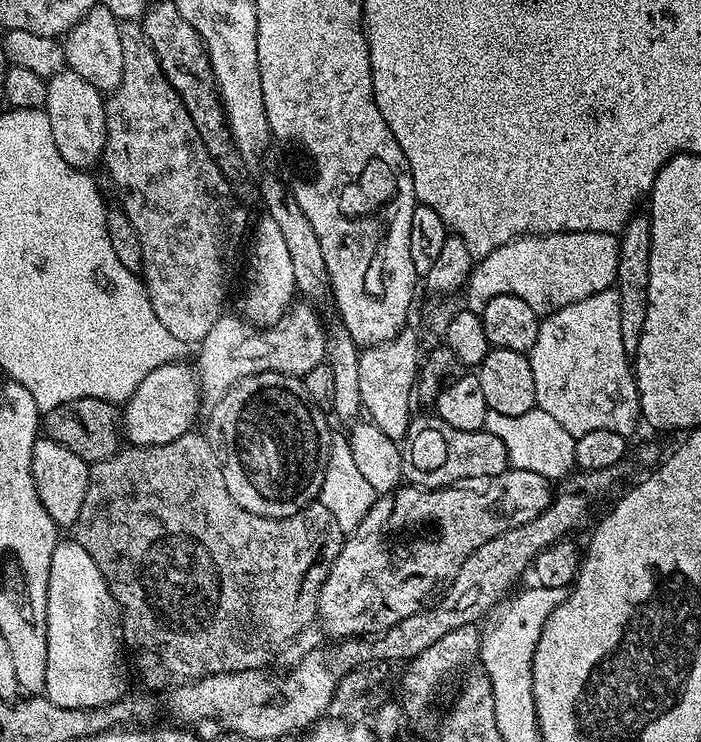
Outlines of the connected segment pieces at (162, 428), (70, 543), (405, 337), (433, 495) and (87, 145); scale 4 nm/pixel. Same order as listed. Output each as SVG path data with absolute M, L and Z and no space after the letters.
M183 363L158 366L158 370L150 370L150 374L138 382L138 390L134 390L122 408L122 436L129 445L154 446L174 442L174 438L182 438L182 434L195 425L192 423L202 409L200 381L195 371Z
M74 538L61 539L54 550L54 558L50 558L48 605L46 606L46 682L44 683L43 695L50 702L67 708L105 708L115 700L121 700L129 691L128 672L130 676L130 664L126 659L124 626L120 618L120 608L106 586L106 578L102 578L102 570L98 570L98 566L94 566L94 558L90 558L90 554L86 554L86 550L82 550L78 541Z
M406 326L394 338L381 344L367 345L360 352L358 362L359 389L363 411L369 412L371 423L376 424L392 440L403 441L414 419L414 389L420 374L422 348L412 326Z
M518 466L509 467L507 472L497 476L478 478L471 486L453 486L451 488L401 486L394 492L381 495L366 514L366 518L362 518L362 522L358 522L358 526L353 532L347 533L338 558L334 558L334 566L330 566L330 574L326 578L326 582L320 587L318 620L324 632L332 638L347 638L350 636L367 636L371 638L381 632L390 630L390 626L398 626L398 622L402 622L402 618L410 618L410 614L427 608L429 604L433 603L443 593L444 589L452 583L452 579L458 574L462 562L466 562L466 558L470 558L470 554L474 554L474 550L478 550L478 546L482 546L482 542L490 542L490 538L498 538L498 534L538 518L538 514L542 514L542 510L546 510L546 506L550 506L553 495L554 488L547 477L542 474L534 474L530 470L522 470Z
M63 70L47 77L46 102L43 109L50 118L50 130L54 130L54 146L71 168L91 169L91 164L101 163L106 146L105 97L81 75Z

